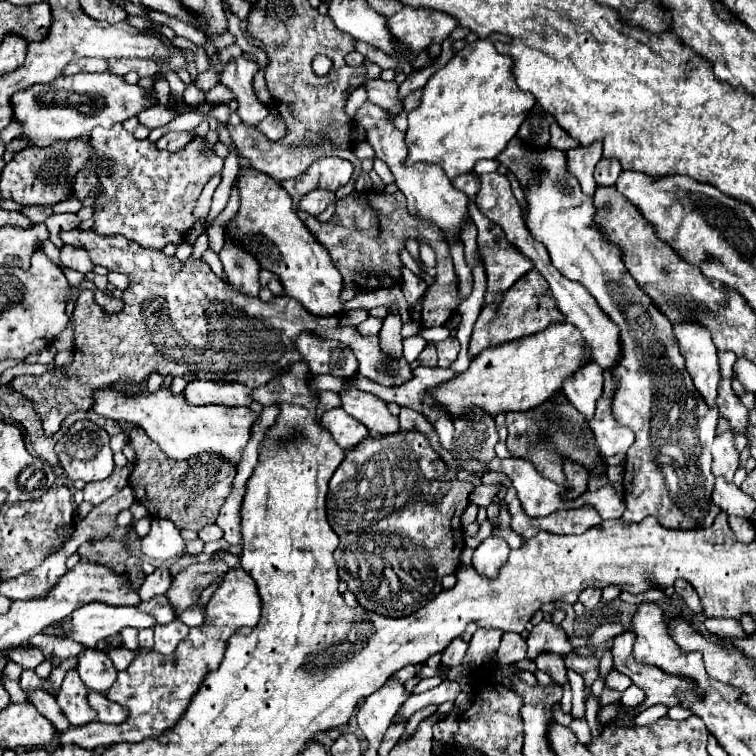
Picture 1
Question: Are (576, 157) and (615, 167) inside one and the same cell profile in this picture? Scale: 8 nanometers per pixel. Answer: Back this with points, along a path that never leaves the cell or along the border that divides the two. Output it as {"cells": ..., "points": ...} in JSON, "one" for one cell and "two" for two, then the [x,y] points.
{"cells":"two","points":[[598,185],[594,177],[594,169],[595,166],[599,163],[599,160],[601,160],[601,158],[603,157]]}

